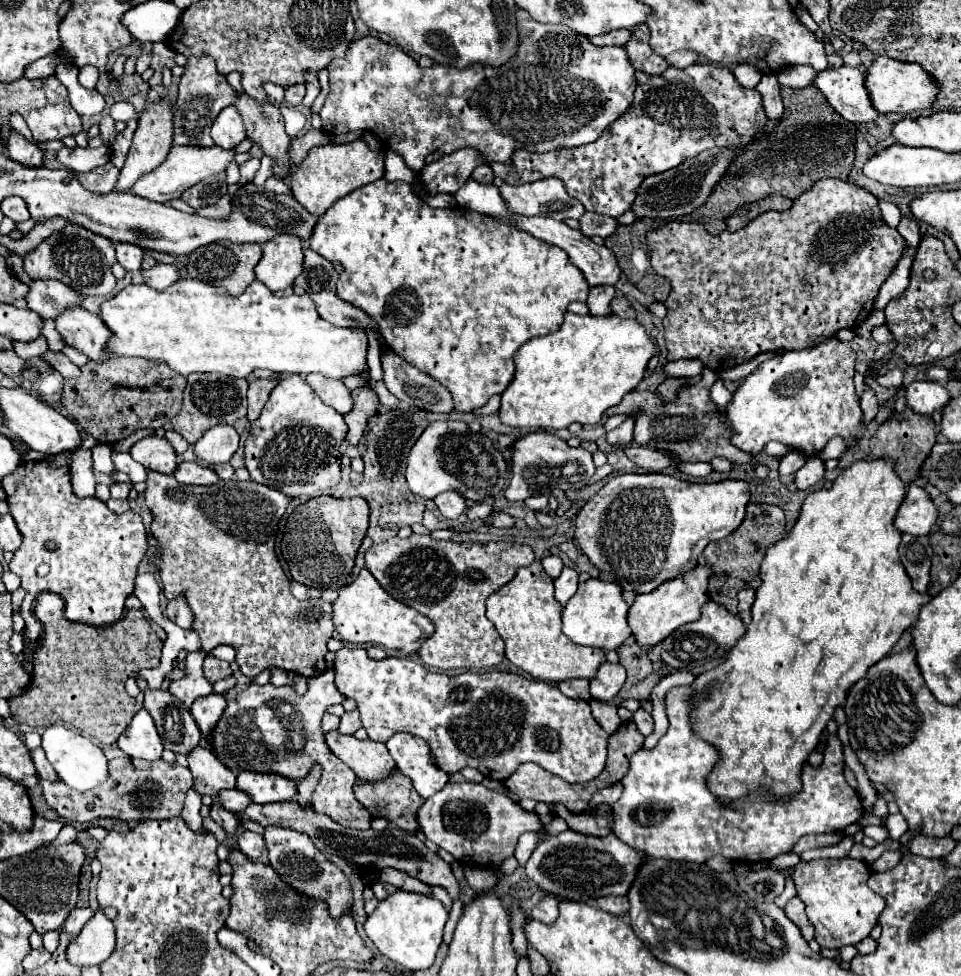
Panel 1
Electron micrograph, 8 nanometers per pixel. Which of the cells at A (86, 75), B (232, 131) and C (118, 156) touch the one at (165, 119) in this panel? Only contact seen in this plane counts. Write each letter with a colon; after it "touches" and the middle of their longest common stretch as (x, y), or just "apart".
A: apart
B: apart
C: touches (131, 143)

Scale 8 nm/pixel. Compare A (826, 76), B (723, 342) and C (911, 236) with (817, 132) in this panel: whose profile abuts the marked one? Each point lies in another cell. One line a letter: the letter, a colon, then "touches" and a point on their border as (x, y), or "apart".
A: touches (832, 108)
B: touches (819, 181)
C: apart

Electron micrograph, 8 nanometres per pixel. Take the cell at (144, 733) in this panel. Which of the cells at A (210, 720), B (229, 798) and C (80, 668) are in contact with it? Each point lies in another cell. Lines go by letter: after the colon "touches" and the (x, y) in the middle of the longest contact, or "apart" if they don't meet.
A: apart
B: apart
C: touches (128, 724)

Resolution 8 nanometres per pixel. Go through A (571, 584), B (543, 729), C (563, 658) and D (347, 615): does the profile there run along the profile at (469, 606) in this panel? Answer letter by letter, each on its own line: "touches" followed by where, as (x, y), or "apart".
A: apart
B: touches (452, 672)
C: touches (493, 594)
D: touches (403, 604)

